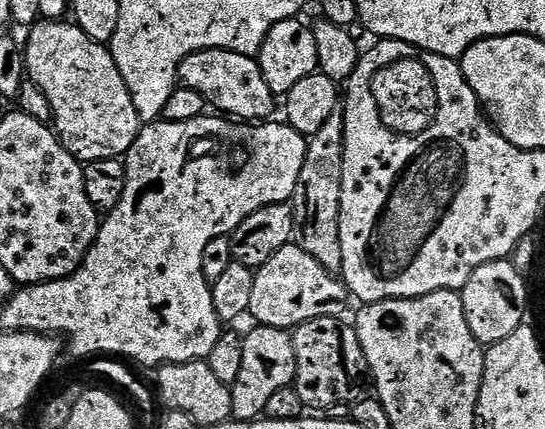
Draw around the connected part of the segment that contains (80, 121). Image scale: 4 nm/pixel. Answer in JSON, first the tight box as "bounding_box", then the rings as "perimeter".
{"bounding_box":[24,20,140,162],"perimeter":[[[42,20],[29,27],[30,39],[24,42],[24,61],[29,81],[36,85],[48,96],[48,104],[52,115],[52,126],[58,135],[58,139],[64,144],[68,152],[72,152],[79,162],[95,162],[105,158],[121,159],[132,148],[140,129],[140,119],[136,112],[136,104],[132,104],[132,95],[128,92],[128,84],[124,84],[124,76],[120,76],[120,68],[116,68],[116,60],[112,60],[109,49],[103,43],[92,40],[80,27],[70,20]]]}

